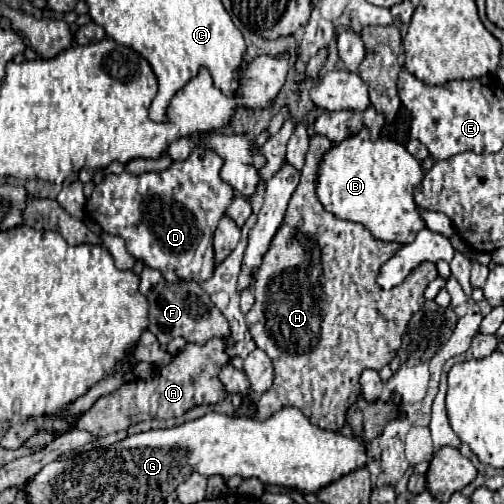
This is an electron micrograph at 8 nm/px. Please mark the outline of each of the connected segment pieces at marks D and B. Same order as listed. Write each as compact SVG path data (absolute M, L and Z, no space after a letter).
M196 147L186 161L176 161L162 173L106 175L86 203L86 213L104 233L122 237L132 257L158 269L170 283L178 281L176 269L194 259L204 231L214 231L234 199L234 189L220 179L222 157L212 149Z
M362 129L358 135L344 139L334 145L320 161L316 193L326 211L338 219L362 223L374 239L412 243L418 229L426 227L418 215L414 201L414 189L422 183L424 171L420 161L414 159L404 145L388 139L370 141L368 131Z

